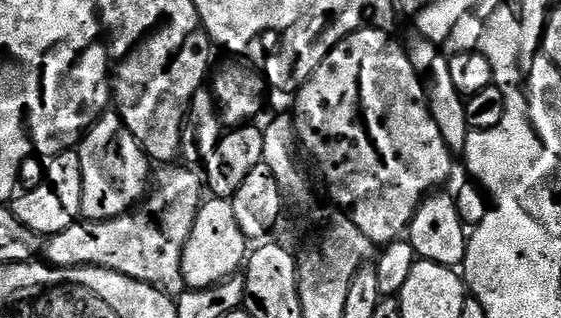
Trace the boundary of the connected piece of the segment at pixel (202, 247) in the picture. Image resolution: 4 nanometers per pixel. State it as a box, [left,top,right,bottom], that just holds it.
[182,197,248,290]

